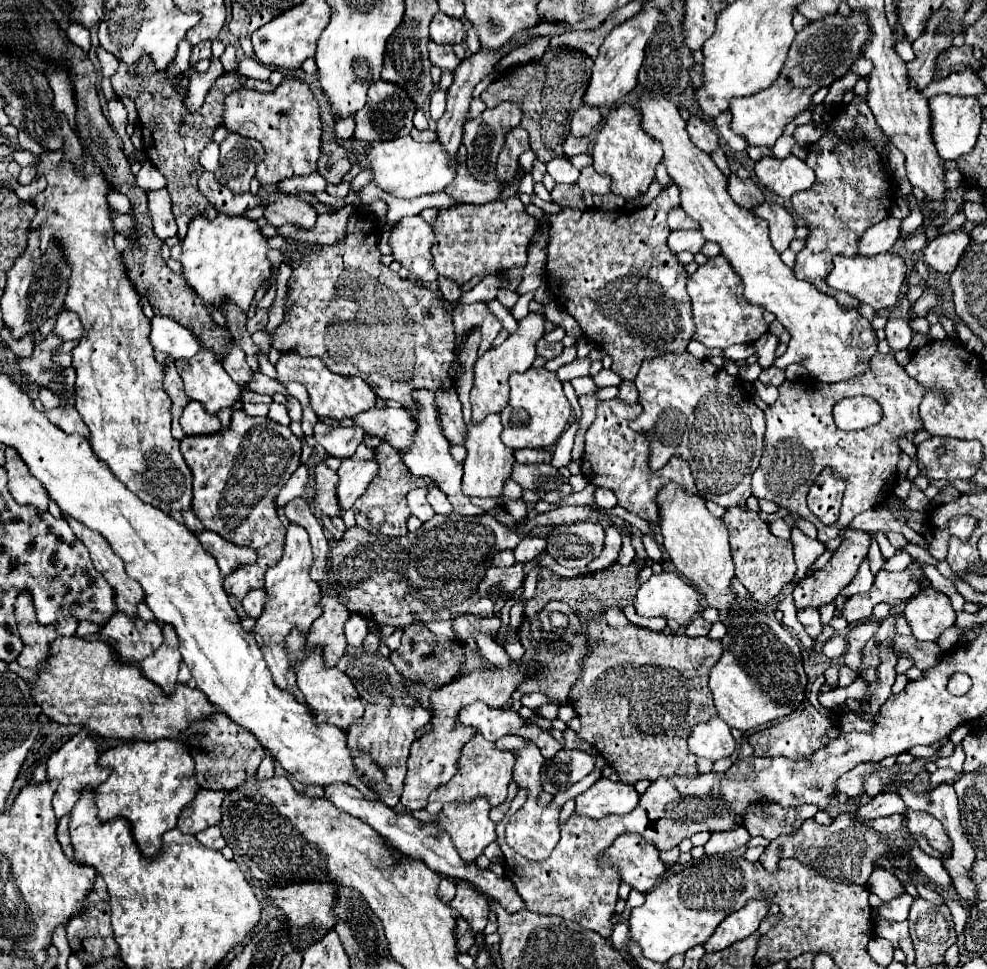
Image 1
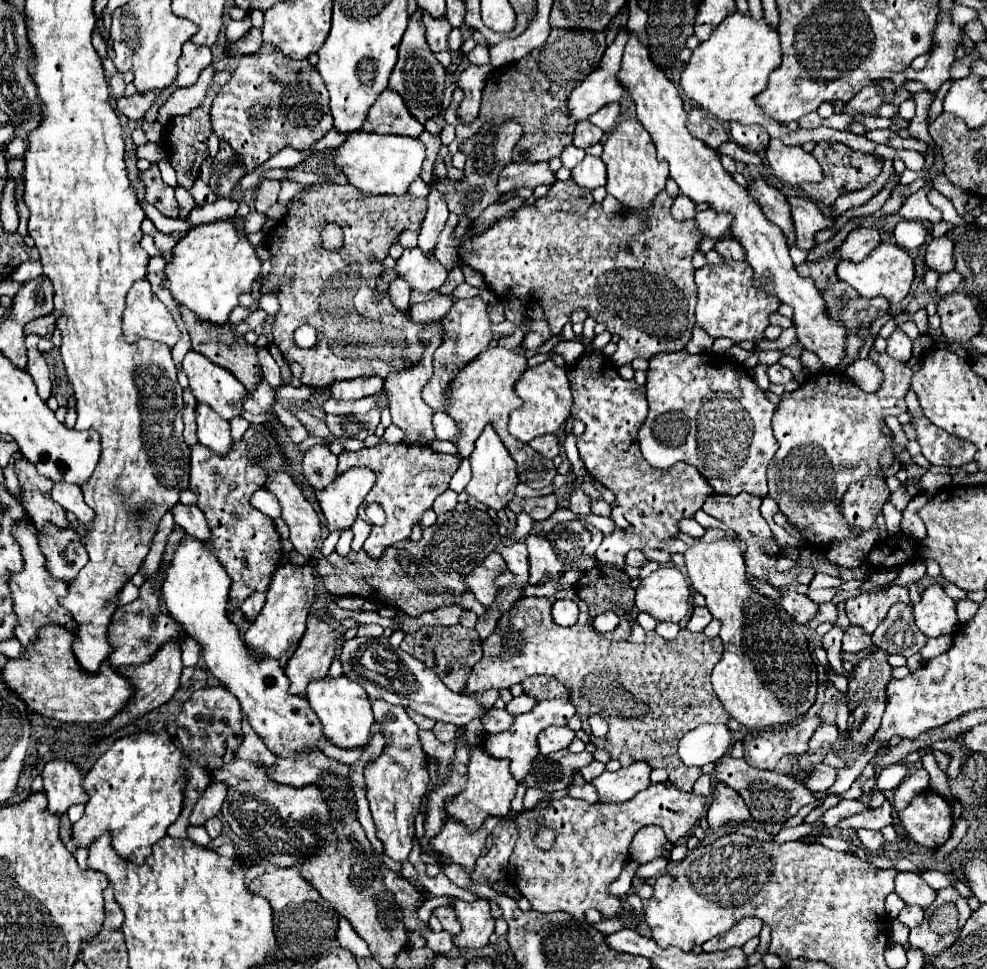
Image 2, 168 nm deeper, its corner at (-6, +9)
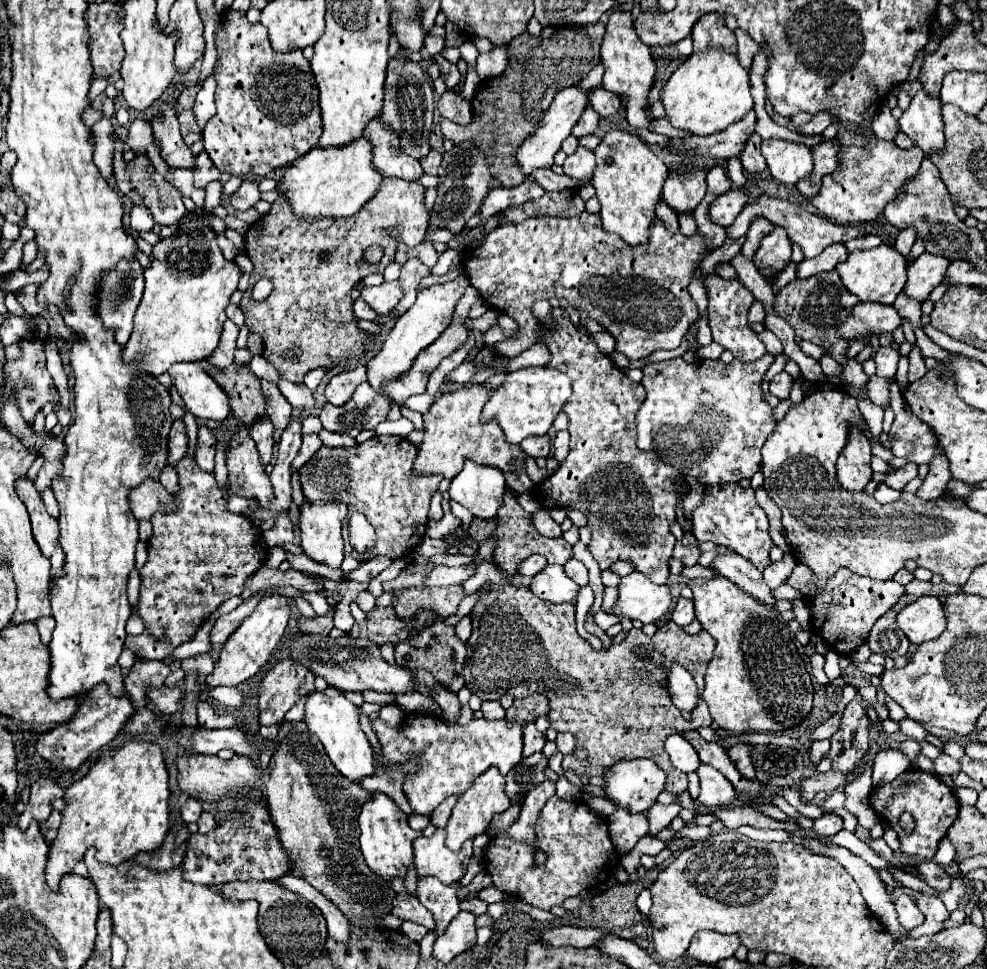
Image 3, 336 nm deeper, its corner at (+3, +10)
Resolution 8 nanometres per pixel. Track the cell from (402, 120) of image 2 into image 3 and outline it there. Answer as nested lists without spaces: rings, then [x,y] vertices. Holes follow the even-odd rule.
[[[374,119],[372,125],[366,127],[364,137],[372,145],[372,167],[380,171],[380,175],[404,181],[418,181],[424,175],[420,163],[400,151],[400,139],[396,139],[396,133],[388,131],[380,119]]]

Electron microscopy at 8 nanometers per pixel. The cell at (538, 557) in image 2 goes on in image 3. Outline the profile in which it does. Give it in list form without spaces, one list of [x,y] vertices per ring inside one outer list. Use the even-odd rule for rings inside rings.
[[[548,565],[544,571],[540,571],[530,585],[530,591],[550,603],[572,603],[576,605],[576,597],[580,591],[580,585],[576,585],[572,579],[564,575],[562,565]]]

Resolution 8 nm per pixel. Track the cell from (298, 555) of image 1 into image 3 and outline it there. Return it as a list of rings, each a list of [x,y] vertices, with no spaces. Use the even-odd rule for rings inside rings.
[[[280,595],[264,597],[256,605],[254,613],[250,617],[246,617],[242,621],[242,625],[224,643],[224,647],[218,655],[218,663],[214,665],[214,671],[206,677],[206,685],[208,687],[218,687],[218,685],[238,687],[240,683],[244,683],[252,675],[256,675],[260,671],[260,667],[270,659],[270,653],[274,651],[274,647],[280,643],[284,629],[288,625],[288,619],[290,619],[288,597],[280,597]]]

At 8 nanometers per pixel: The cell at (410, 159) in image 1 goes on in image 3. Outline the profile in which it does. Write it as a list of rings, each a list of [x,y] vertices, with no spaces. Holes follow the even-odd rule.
[[[356,139],[356,143],[348,147],[314,147],[304,159],[296,159],[296,163],[286,169],[276,187],[300,221],[324,217],[338,219],[356,215],[360,207],[376,195],[382,179],[378,171],[372,171],[372,147],[368,147],[366,139]]]

